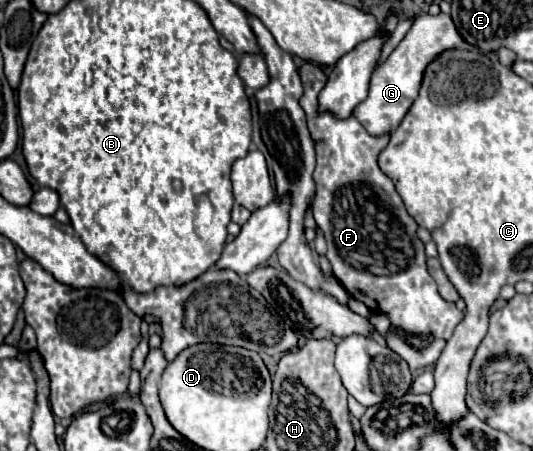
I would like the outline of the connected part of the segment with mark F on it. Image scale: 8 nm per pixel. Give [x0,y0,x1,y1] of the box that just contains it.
[300,64,464,338]

